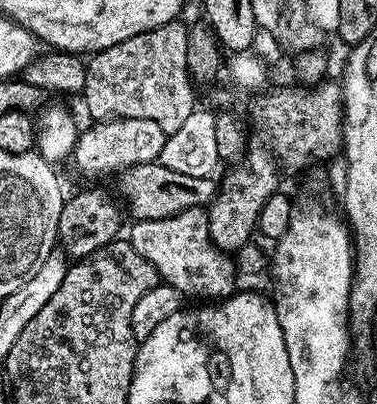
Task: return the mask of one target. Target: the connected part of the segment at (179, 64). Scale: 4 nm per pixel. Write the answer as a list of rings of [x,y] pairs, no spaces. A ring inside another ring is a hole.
[[[182,21],[165,23],[155,31],[145,31],[128,41],[120,41],[120,45],[112,45],[103,51],[95,51],[86,63],[86,80],[81,98],[86,98],[86,111],[91,120],[105,121],[107,119],[147,119],[156,121],[164,132],[175,131],[188,121],[188,117],[196,109],[194,89],[186,62],[188,61],[187,24]]]

